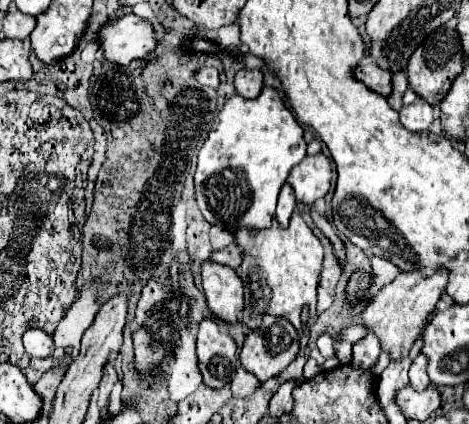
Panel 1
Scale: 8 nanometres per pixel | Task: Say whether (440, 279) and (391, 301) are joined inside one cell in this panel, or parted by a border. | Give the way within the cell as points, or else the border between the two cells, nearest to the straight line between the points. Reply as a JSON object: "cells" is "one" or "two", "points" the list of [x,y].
{"cells":"one","points":[[415,295]]}

